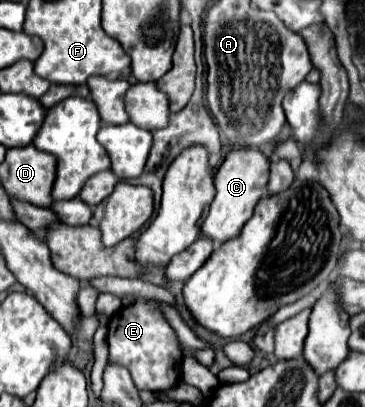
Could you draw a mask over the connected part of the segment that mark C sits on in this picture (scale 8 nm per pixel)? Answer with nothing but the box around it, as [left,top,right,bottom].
[202,151,270,243]

